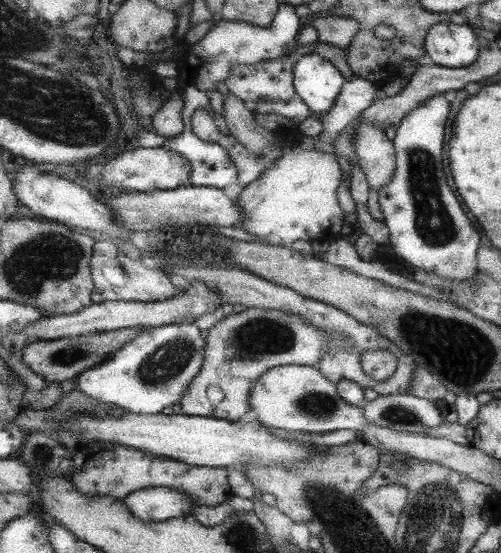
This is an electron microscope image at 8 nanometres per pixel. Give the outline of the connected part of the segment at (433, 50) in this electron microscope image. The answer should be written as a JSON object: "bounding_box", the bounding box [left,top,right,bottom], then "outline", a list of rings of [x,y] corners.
{"bounding_box":[425,23,478,69],"outline":[[[437,23],[425,36],[426,62],[458,69],[472,64],[478,56],[477,44],[469,25]]]}

